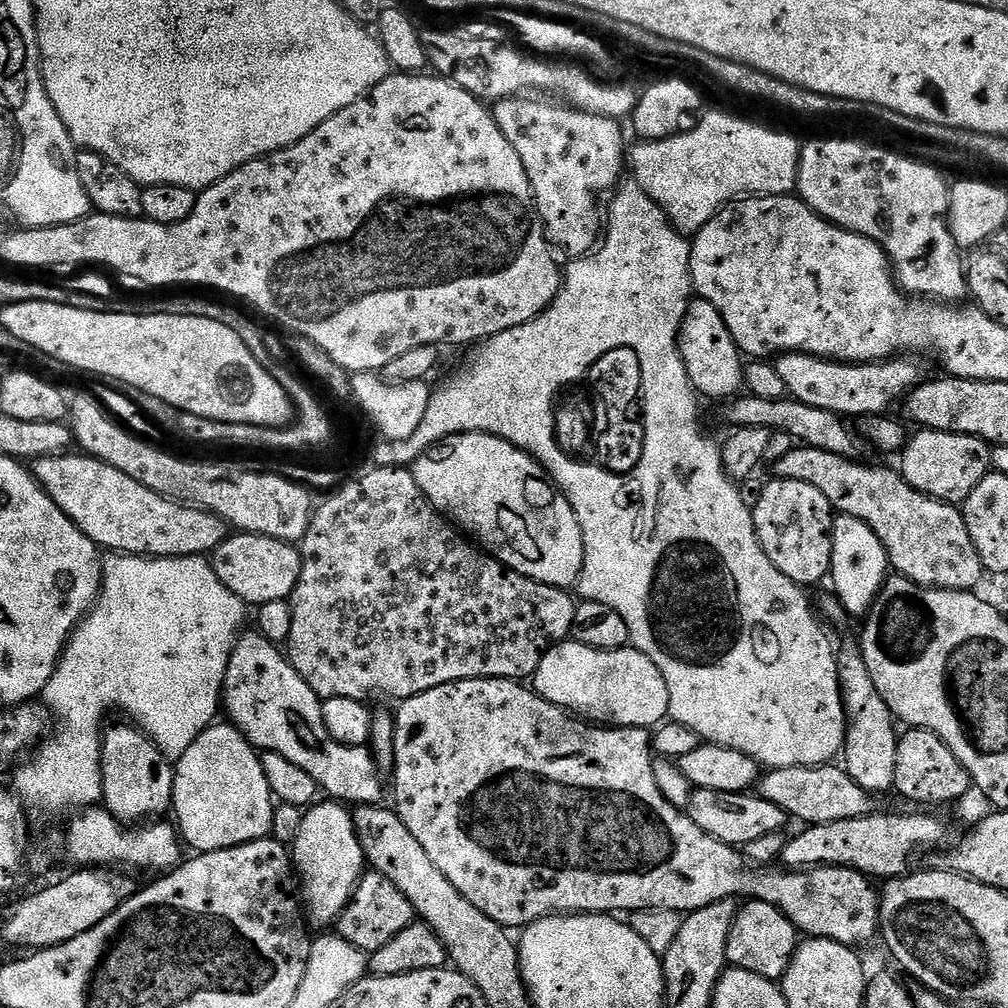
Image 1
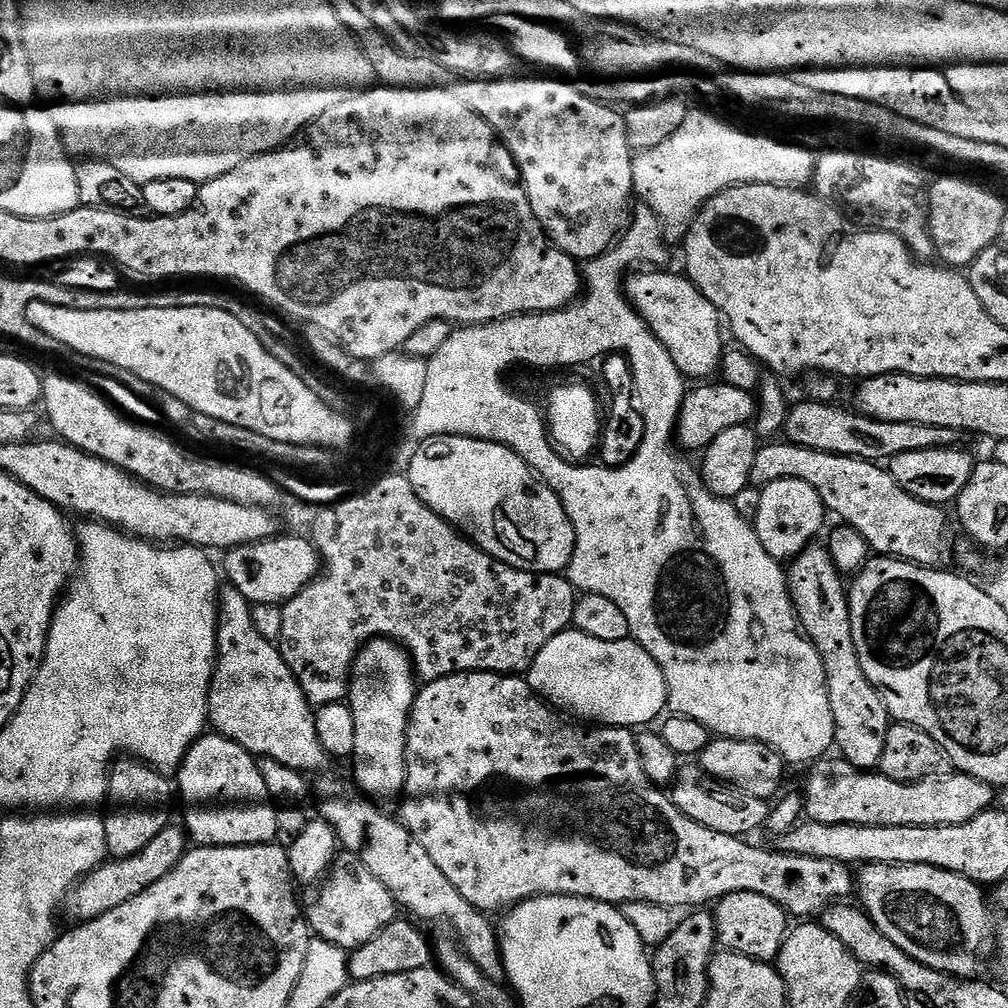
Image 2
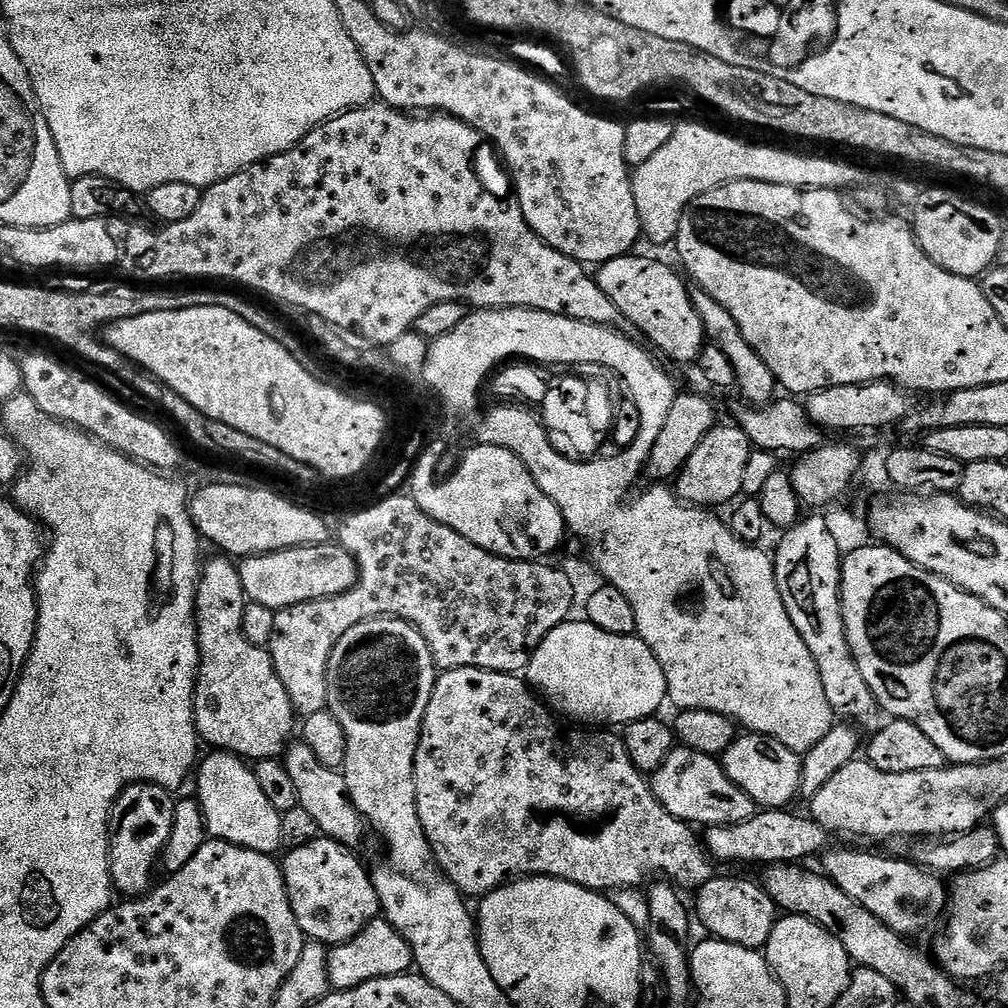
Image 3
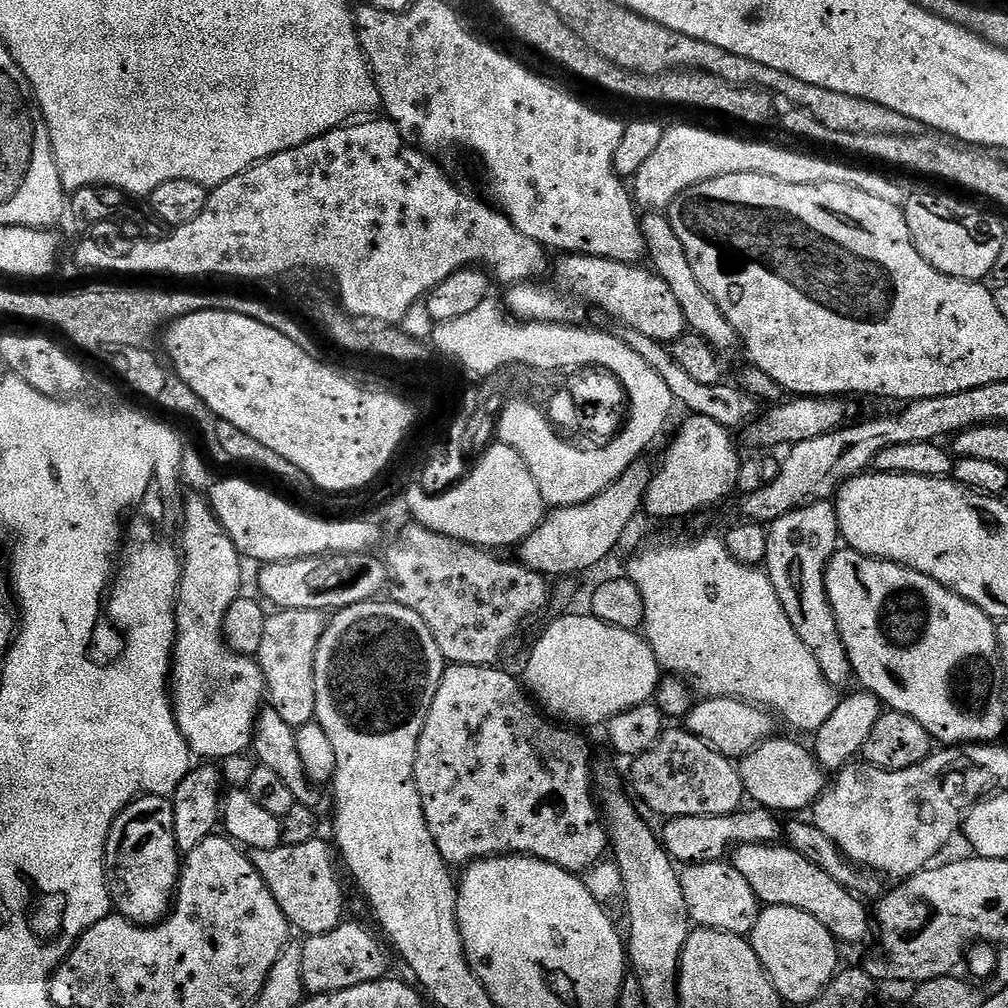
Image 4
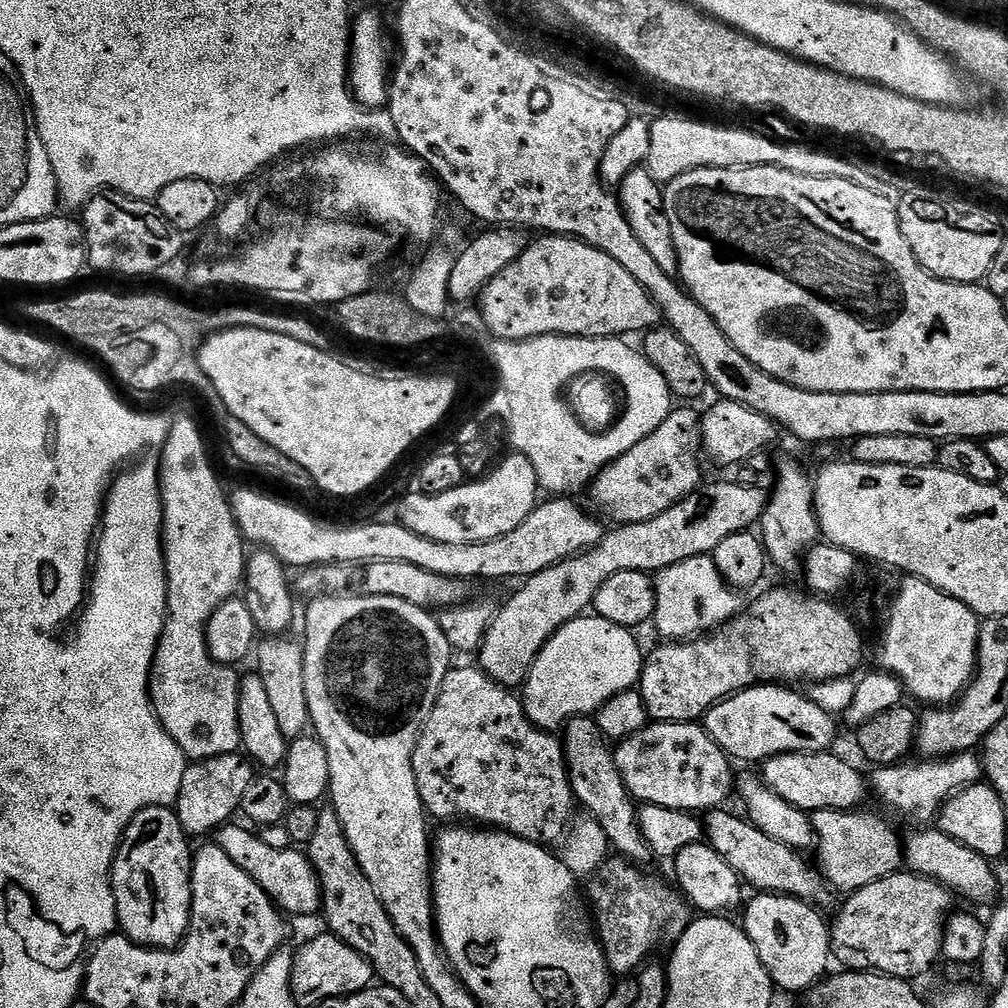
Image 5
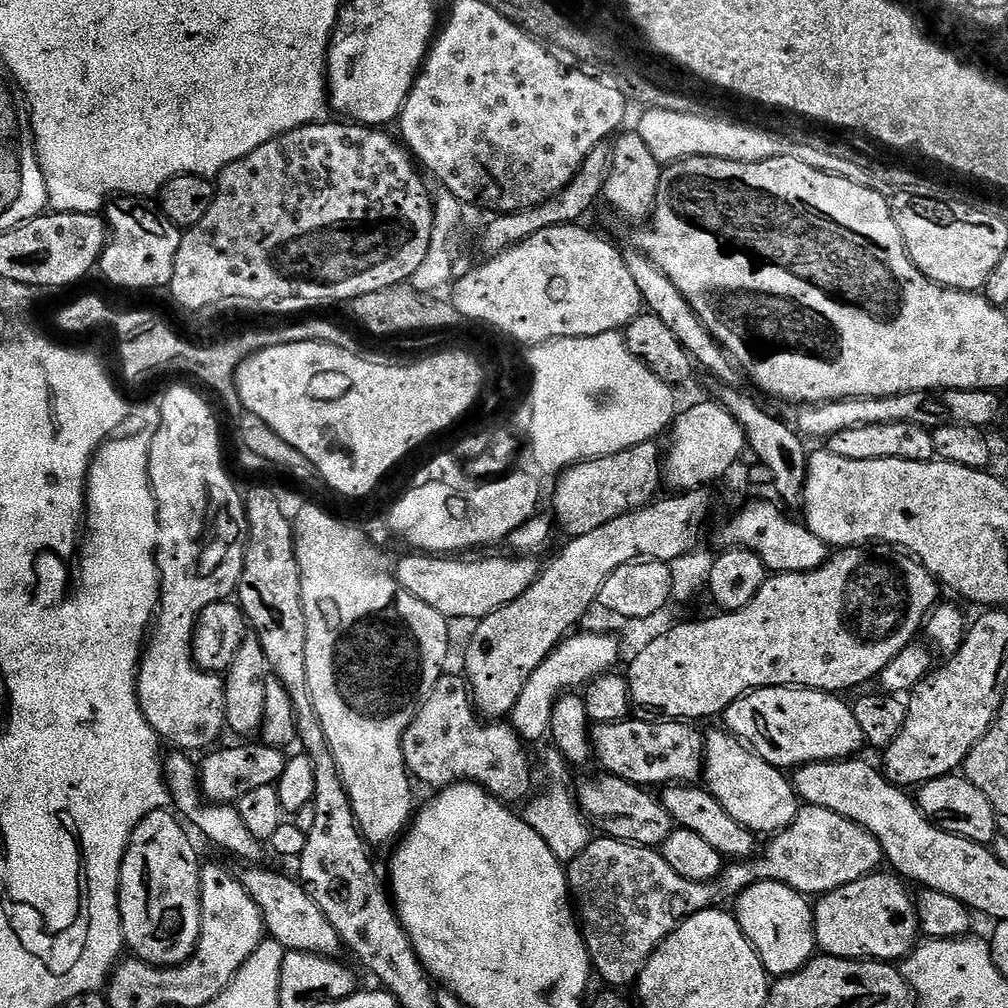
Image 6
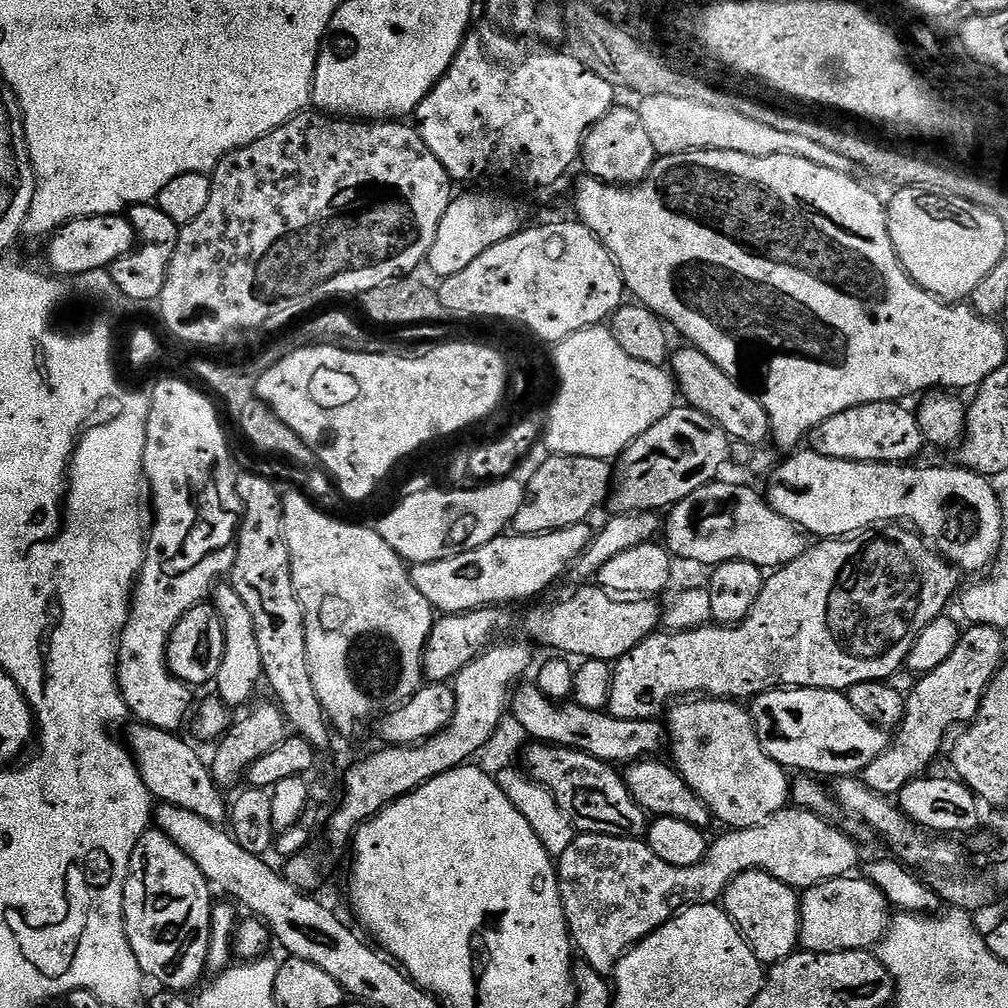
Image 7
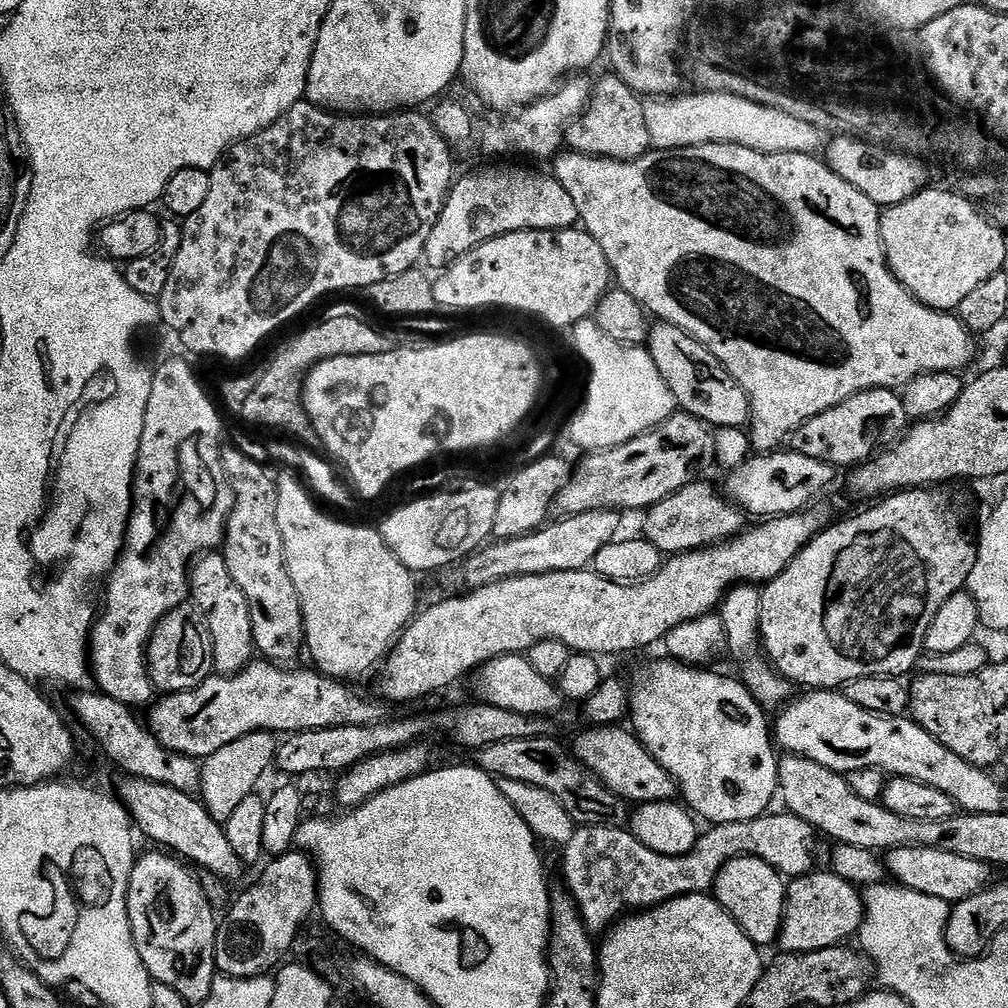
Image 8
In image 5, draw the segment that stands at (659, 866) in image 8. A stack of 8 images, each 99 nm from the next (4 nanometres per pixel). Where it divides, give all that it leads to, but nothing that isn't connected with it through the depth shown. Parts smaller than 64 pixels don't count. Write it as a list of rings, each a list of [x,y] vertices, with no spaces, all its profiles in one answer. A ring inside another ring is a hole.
[[[822,810],[811,813],[812,828],[816,832],[814,853],[818,871],[835,891],[837,888],[843,894],[857,892],[862,886],[870,886],[902,868],[902,840],[882,817],[864,811]],[[609,858],[592,873],[587,881],[589,884],[586,900],[590,905],[591,915],[594,917],[594,931],[604,951],[609,972],[620,978],[628,978],[624,977],[628,975],[631,977],[651,957],[648,955],[655,950],[656,943],[664,935],[679,938],[690,923],[690,915],[688,916],[690,905],[683,895],[669,881],[668,885],[664,880],[651,880],[640,872],[643,871],[630,860]]]

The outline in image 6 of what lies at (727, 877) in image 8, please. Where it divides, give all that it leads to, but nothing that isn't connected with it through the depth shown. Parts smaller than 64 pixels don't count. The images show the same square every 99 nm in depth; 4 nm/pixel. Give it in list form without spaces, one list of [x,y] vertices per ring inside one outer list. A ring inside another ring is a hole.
[[[758,880],[735,897],[734,915],[769,977],[793,976],[817,955],[814,908],[809,897],[773,880]]]

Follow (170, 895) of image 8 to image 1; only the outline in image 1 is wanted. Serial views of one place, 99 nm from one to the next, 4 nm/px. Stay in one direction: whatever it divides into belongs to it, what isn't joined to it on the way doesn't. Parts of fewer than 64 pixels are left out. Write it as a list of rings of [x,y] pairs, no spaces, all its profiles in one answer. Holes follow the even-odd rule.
[[[131,723],[105,727],[100,741],[100,773],[102,774],[103,807],[125,826],[160,818],[172,807],[175,774],[173,765],[158,750],[145,732]]]

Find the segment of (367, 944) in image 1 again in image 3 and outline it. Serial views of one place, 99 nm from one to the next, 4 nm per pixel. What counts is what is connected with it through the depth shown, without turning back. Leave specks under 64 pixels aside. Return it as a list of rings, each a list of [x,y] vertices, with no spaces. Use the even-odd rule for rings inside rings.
[[[317,838],[306,846],[291,849],[287,855],[282,860],[284,881],[294,918],[298,918],[298,926],[307,939],[335,946],[358,935],[371,920],[381,915],[369,869],[364,869],[353,849],[337,840]]]

